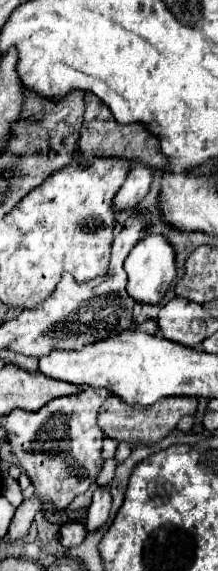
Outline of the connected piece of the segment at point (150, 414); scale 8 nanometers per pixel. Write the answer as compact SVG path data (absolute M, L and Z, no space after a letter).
M110 395L100 409L98 425L102 427L106 437L112 437L118 441L154 443L154 441L160 441L162 437L166 437L168 431L172 431L184 415L194 413L196 407L198 407L198 399L194 399L194 397L164 397L164 399L156 401L154 405L142 407L142 405L126 405L118 395Z

